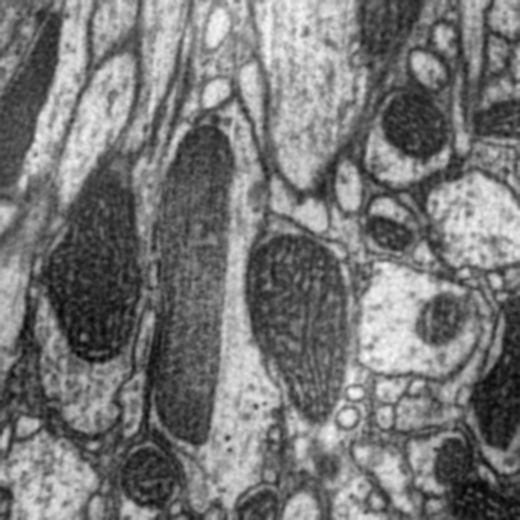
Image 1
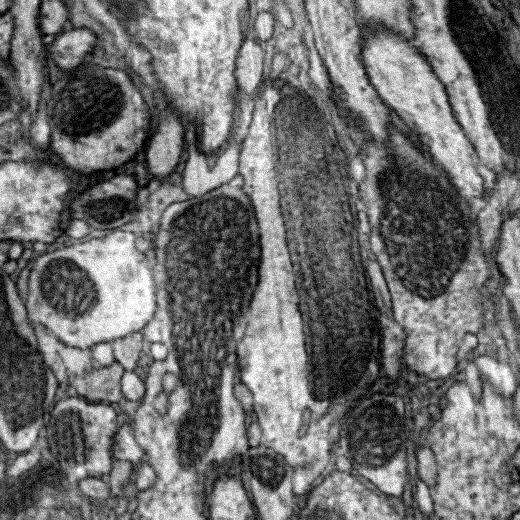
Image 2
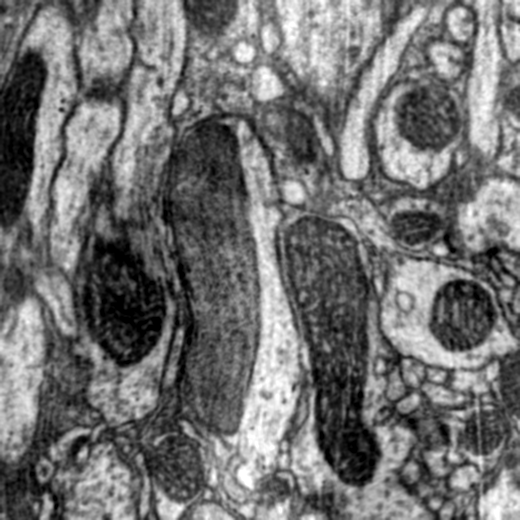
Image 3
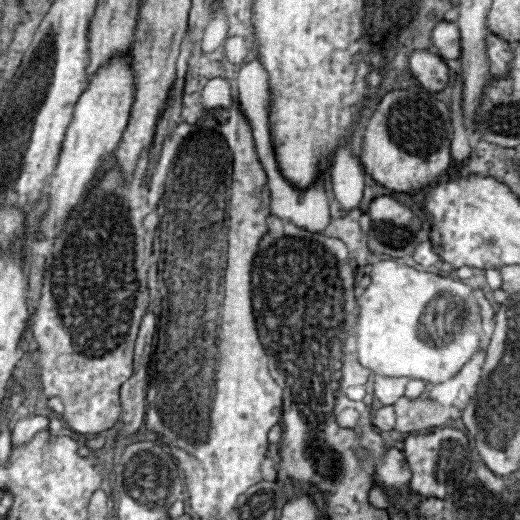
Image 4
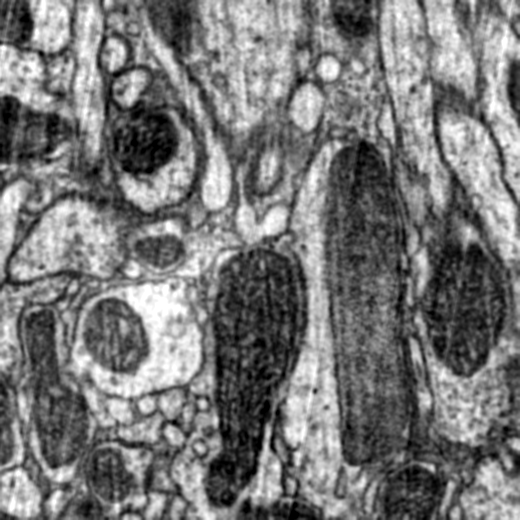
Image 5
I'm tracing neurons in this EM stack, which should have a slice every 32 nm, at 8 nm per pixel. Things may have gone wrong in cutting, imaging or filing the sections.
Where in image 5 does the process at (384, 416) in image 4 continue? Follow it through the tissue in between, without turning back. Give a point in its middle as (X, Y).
(172, 435)

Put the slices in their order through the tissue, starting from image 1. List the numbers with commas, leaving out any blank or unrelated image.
1, 4, 2, 5, 3

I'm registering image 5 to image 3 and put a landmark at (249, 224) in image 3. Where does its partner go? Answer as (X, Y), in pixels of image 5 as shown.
(322, 256)

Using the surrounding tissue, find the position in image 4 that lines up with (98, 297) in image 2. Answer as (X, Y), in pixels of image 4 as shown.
(414, 334)

